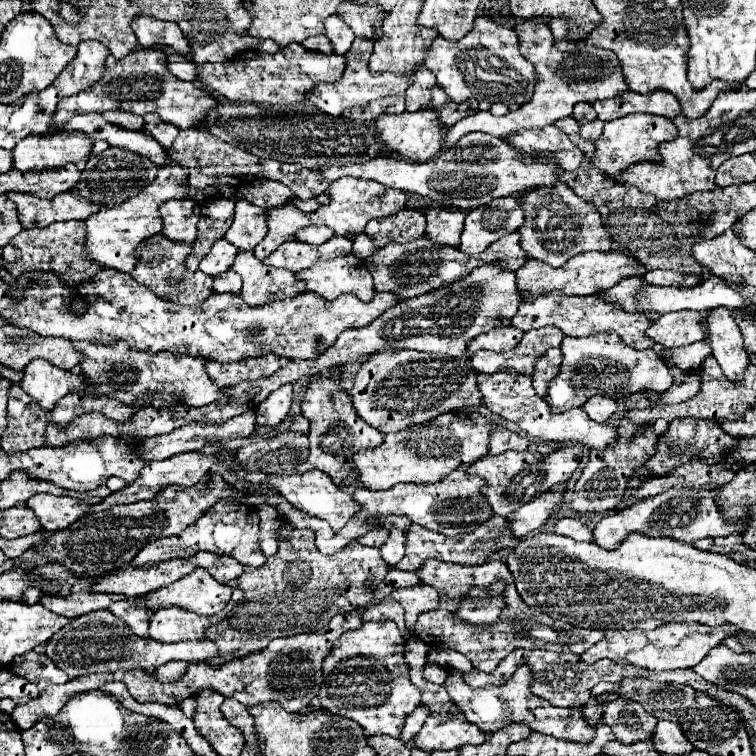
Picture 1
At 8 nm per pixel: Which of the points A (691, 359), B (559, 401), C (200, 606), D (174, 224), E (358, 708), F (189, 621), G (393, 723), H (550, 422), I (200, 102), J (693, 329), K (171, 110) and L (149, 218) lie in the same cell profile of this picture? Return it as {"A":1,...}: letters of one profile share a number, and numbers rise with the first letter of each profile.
{"A":1,"B":2,"C":3,"D":4,"E":5,"F":6,"G":5,"H":7,"I":8,"J":9,"K":8,"L":10}

